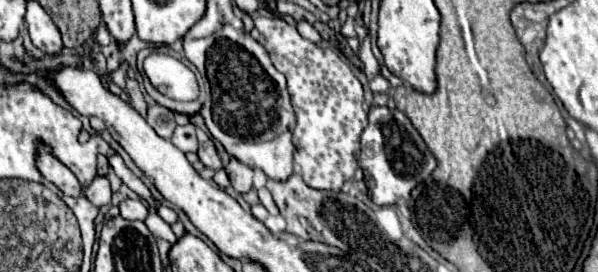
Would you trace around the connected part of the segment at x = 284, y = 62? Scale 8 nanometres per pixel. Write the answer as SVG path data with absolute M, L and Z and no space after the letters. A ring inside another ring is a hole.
M258 16L254 18L252 36L268 50L274 68L286 76L296 112L296 126L292 130L296 168L300 168L308 186L340 190L358 168L360 134L368 124L366 110L362 108L364 92L360 80L336 52L302 38L296 26L290 26L284 20Z

